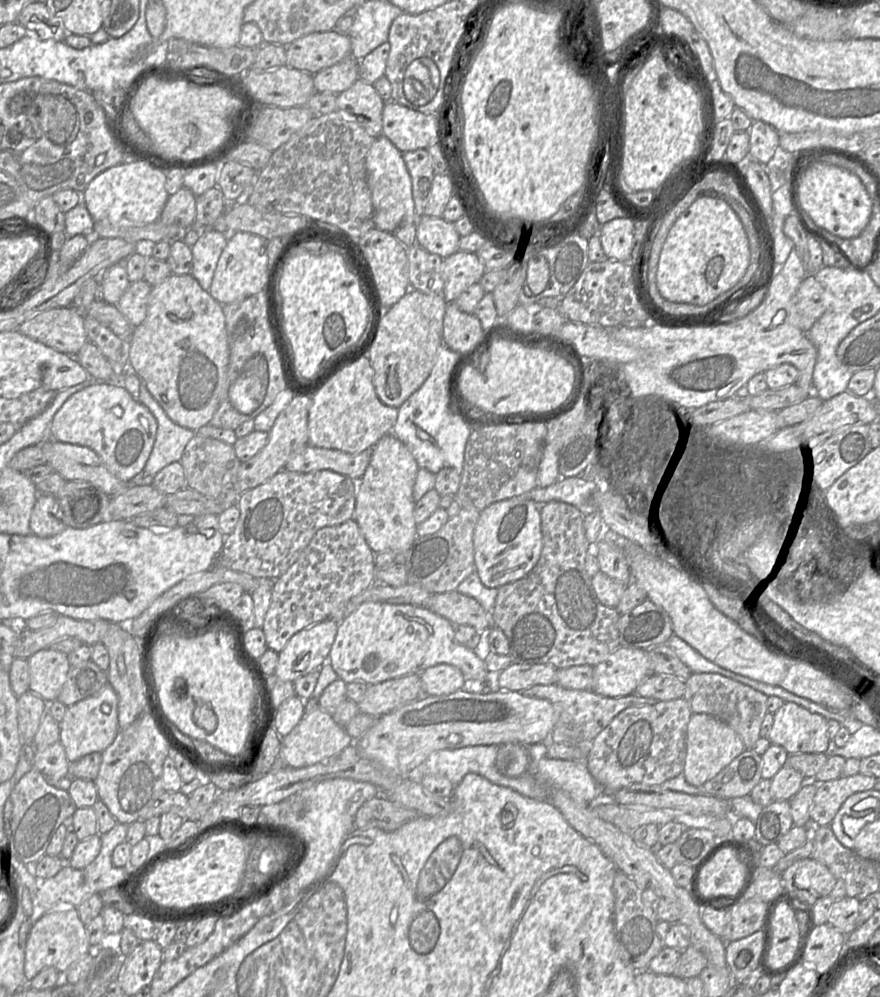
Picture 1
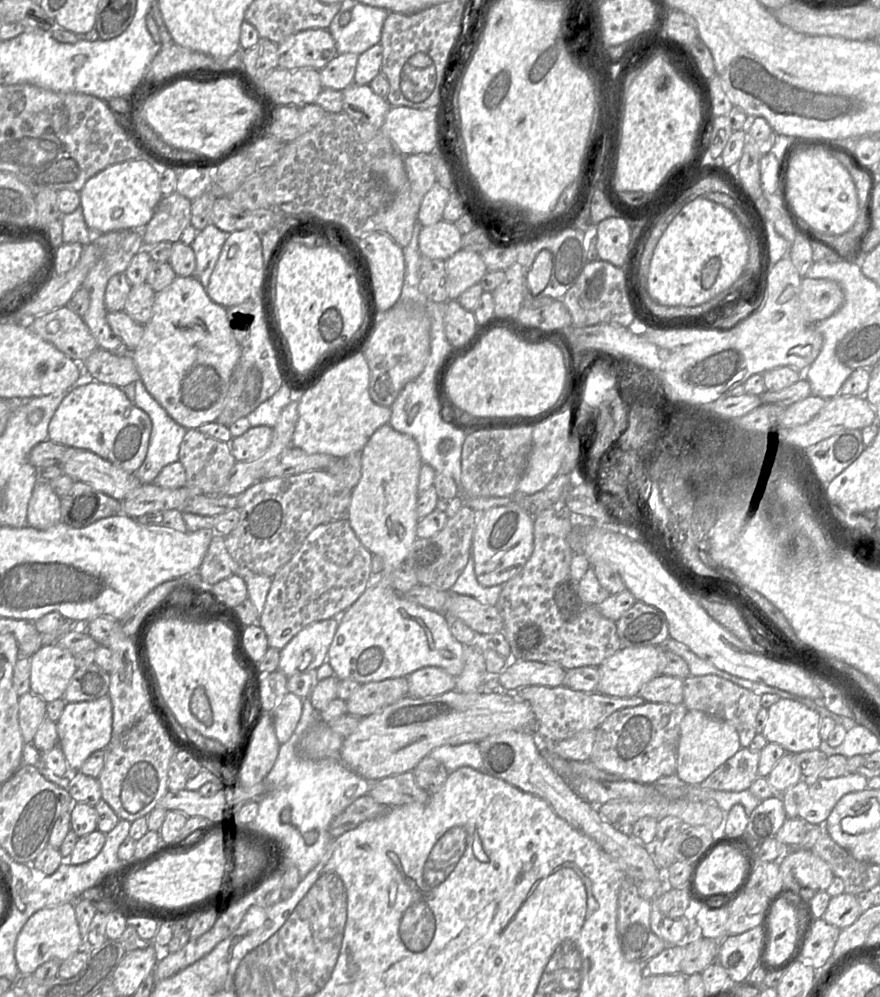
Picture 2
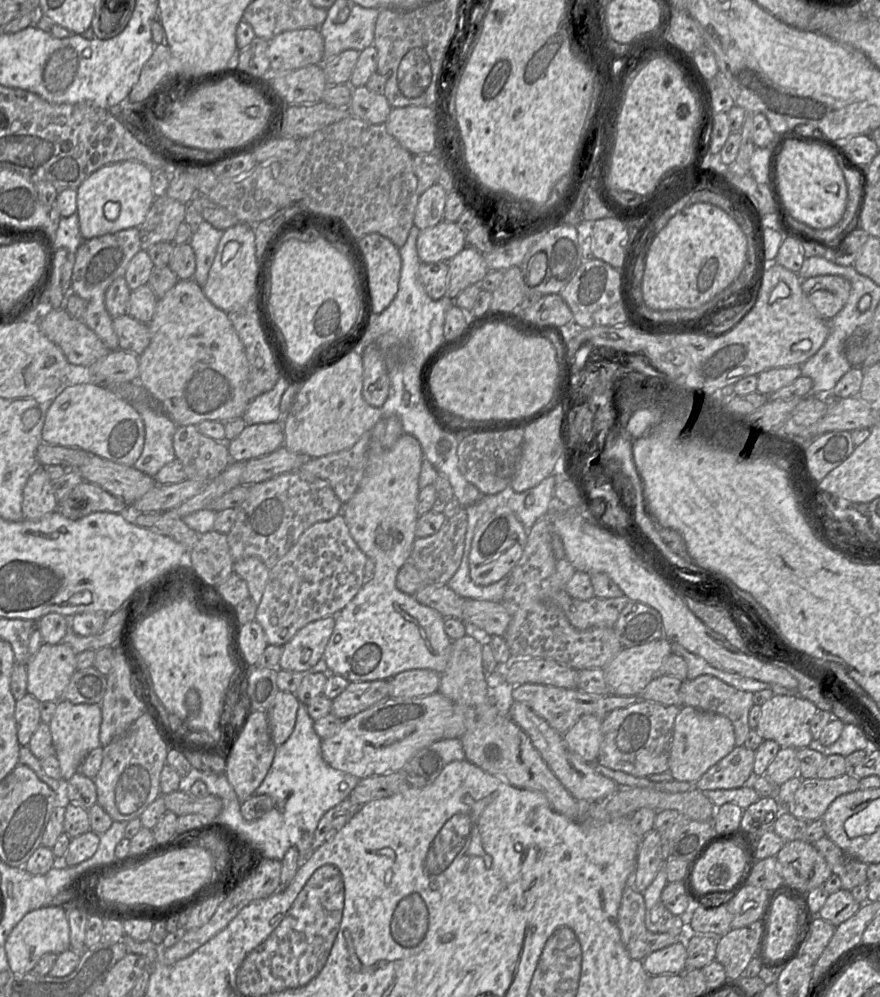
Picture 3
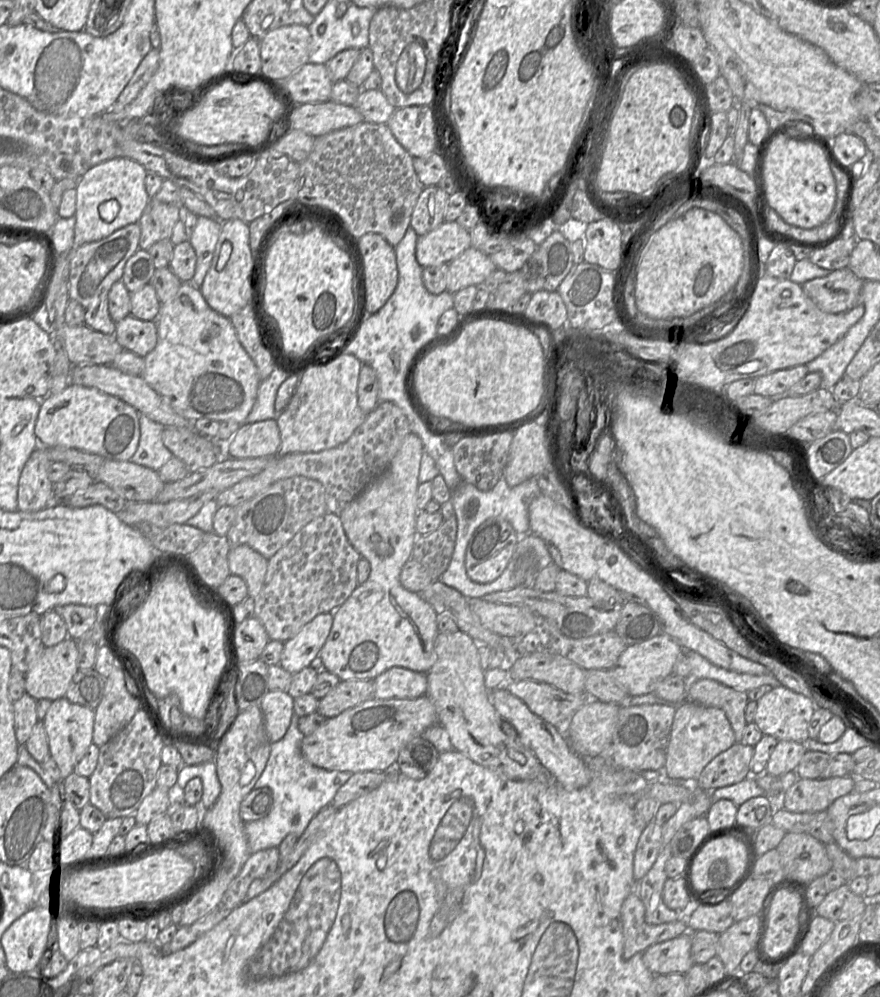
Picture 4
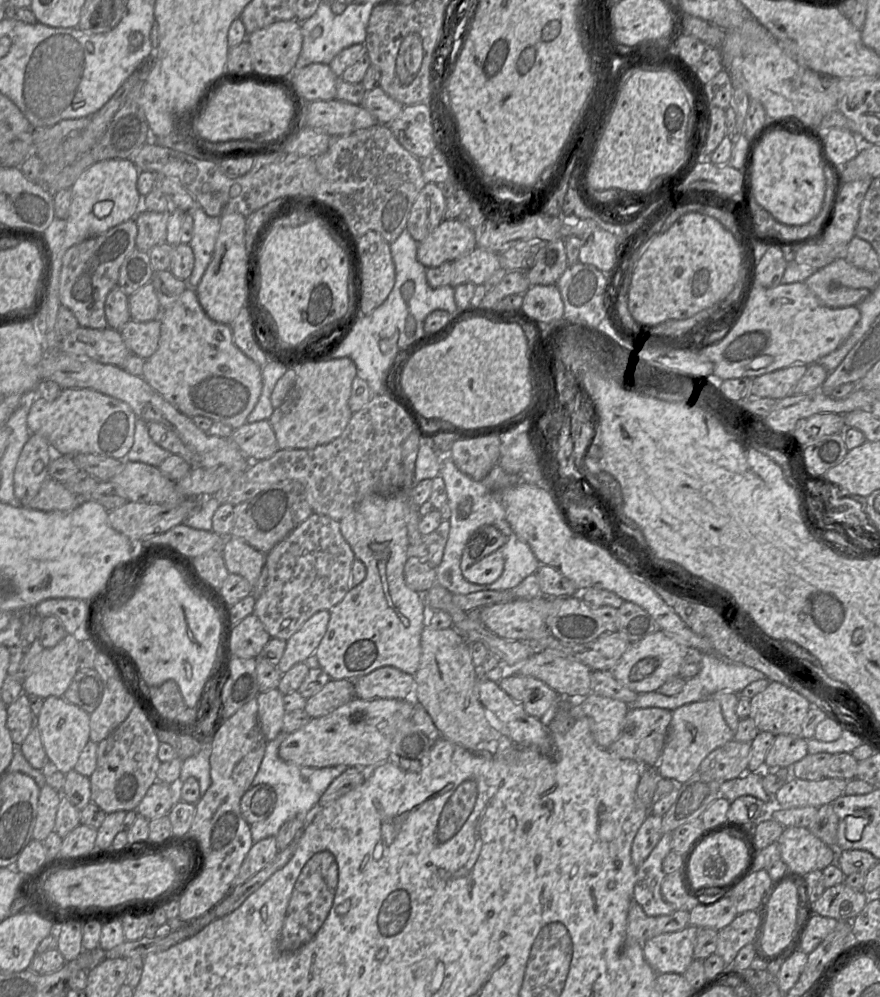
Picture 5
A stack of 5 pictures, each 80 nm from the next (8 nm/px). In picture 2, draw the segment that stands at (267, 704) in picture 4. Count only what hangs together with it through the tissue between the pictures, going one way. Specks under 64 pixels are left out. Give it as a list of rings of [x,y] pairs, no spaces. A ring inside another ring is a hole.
[[[287,693],[272,713],[276,737],[280,744],[286,743],[292,736],[302,713],[303,699],[293,693]]]

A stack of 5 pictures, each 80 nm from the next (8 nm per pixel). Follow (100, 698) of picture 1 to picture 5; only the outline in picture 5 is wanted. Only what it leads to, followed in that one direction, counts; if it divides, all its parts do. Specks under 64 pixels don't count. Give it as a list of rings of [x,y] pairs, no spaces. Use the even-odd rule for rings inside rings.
[[[49,696],[44,699],[43,707],[37,717],[34,716],[34,725],[37,725],[47,760],[53,762],[65,775],[74,769],[78,758],[90,741],[90,714],[80,707],[67,702],[63,697]]]

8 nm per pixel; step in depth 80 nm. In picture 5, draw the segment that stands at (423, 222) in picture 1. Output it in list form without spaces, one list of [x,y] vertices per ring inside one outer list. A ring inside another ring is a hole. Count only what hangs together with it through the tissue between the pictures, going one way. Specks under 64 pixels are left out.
[[[443,219],[424,240],[417,243],[417,259],[426,268],[453,262],[477,247],[474,229],[458,219]]]

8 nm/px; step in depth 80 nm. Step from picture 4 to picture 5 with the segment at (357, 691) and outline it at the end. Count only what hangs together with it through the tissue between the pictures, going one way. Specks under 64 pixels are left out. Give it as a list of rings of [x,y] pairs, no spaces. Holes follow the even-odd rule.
[[[354,680],[330,681],[314,696],[307,699],[304,711],[313,719],[325,716],[355,698]]]

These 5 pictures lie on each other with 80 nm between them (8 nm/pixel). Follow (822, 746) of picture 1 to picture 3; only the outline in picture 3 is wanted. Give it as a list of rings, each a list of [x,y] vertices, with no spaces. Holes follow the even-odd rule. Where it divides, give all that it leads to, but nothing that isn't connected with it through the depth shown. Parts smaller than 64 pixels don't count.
[[[774,695],[760,708],[756,731],[764,740],[774,740],[780,747],[801,749],[809,746],[813,740],[810,721],[818,710],[814,703],[800,696]]]

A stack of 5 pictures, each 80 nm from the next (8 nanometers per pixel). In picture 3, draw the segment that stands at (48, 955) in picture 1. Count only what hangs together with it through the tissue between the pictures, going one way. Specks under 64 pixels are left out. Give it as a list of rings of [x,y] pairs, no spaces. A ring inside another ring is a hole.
[[[44,906],[27,913],[13,928],[5,942],[9,970],[12,974],[31,972],[47,953],[61,954],[70,949],[70,928],[65,907]]]

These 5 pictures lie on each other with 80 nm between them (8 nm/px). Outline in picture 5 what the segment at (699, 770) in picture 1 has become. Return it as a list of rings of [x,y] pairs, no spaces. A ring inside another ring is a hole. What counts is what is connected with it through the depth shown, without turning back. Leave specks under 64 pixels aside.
[[[713,698],[683,705],[672,712],[666,741],[657,764],[660,777],[684,783],[698,770],[704,758],[733,739],[719,703]]]

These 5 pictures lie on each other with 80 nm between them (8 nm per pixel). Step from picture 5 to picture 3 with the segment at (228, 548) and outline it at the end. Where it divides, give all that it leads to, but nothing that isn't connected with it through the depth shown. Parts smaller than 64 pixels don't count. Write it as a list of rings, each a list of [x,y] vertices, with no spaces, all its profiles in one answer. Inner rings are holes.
[[[249,557],[233,563],[233,573],[247,583],[250,598],[256,605],[261,602],[269,579],[269,569],[256,557]]]

